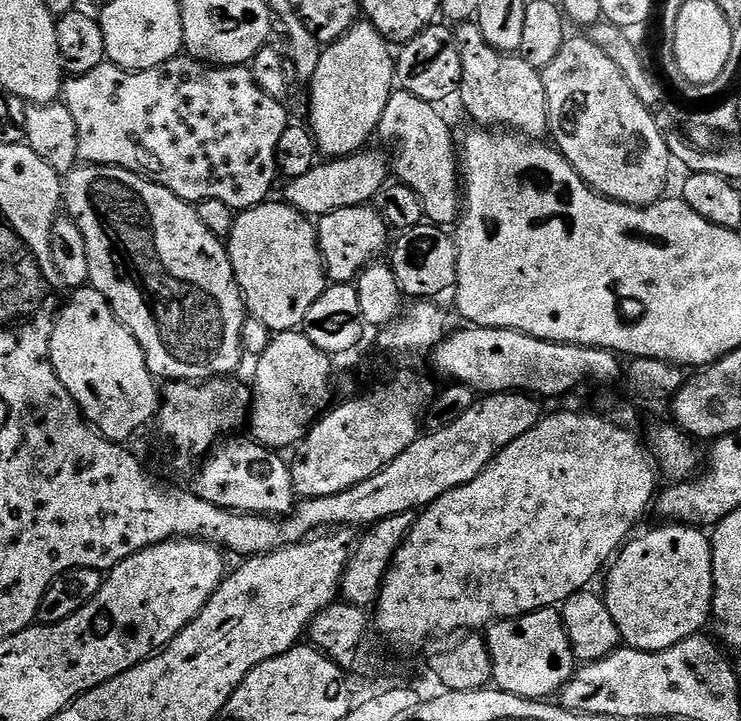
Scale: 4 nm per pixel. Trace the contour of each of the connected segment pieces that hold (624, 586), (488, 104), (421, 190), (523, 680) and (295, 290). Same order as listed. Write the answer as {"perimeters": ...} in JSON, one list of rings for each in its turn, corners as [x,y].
{"perimeters":[[[[668,522],[663,526],[665,528],[656,528],[653,532],[646,533],[645,536],[638,537],[639,535],[637,535],[625,543],[624,547],[620,549],[618,555],[615,557],[614,563],[607,569],[607,572],[609,571],[608,585],[602,589],[606,606],[610,610],[610,615],[614,617],[614,626],[618,626],[618,630],[620,631],[621,641],[629,648],[637,648],[643,652],[661,652],[667,648],[672,648],[675,644],[682,642],[686,638],[703,633],[705,631],[704,627],[710,624],[712,620],[712,542],[709,533],[701,530],[699,527],[679,522]]],[[[479,23],[455,25],[456,41],[462,58],[462,82],[458,100],[464,103],[468,116],[480,126],[499,126],[515,130],[525,138],[544,138],[548,131],[548,99],[541,69],[530,66],[518,54],[499,52],[486,42]]],[[[403,90],[393,91],[390,102],[382,114],[382,122],[380,123],[380,127],[378,129],[378,136],[379,139],[382,138],[386,143],[393,144],[393,146],[396,147],[396,160],[394,156],[395,179],[399,181],[399,183],[406,185],[410,190],[414,190],[414,194],[418,194],[418,198],[424,207],[425,217],[437,226],[452,226],[457,223],[458,217],[462,212],[462,164],[458,159],[458,140],[455,140],[455,138],[452,137],[452,128],[446,121],[444,121],[444,116],[440,113],[440,111],[441,109],[437,107],[437,105],[426,102],[422,98],[414,98],[414,94],[410,94],[409,92],[405,92]]],[[[543,608],[514,620],[498,620],[487,629],[486,639],[492,659],[495,687],[527,700],[543,701],[568,685],[578,668],[570,646],[563,615],[556,608]]],[[[265,202],[257,208],[243,209],[237,215],[234,230],[229,234],[226,243],[247,315],[253,320],[263,322],[275,334],[299,329],[306,313],[310,311],[310,306],[318,302],[330,281],[328,273],[324,271],[324,259],[316,237],[316,224],[309,217],[303,216],[298,209],[291,208],[287,202],[272,203]]]]}

